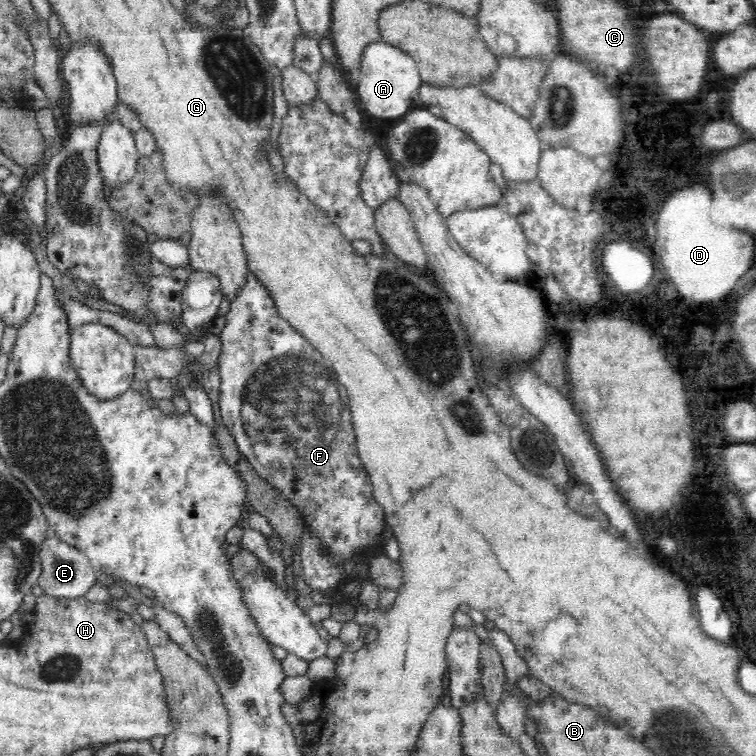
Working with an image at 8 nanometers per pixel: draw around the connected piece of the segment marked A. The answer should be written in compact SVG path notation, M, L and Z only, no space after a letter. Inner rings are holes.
M382 40L368 44L356 77L357 94L368 114L382 116L382 118L404 116L412 109L414 96L424 83L416 61L404 51Z

